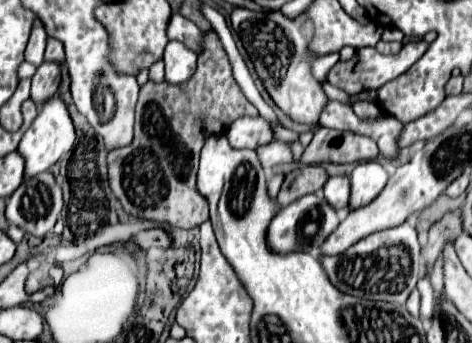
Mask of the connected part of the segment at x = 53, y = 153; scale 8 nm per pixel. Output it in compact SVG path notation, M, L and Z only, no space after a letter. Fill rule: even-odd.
M53 96L49 102L45 102L39 108L37 118L33 120L31 128L23 134L17 146L17 152L25 160L25 178L31 178L31 176L41 174L43 170L49 170L63 154L67 154L73 148L73 142L75 142L75 128L73 128L69 110L59 96Z

